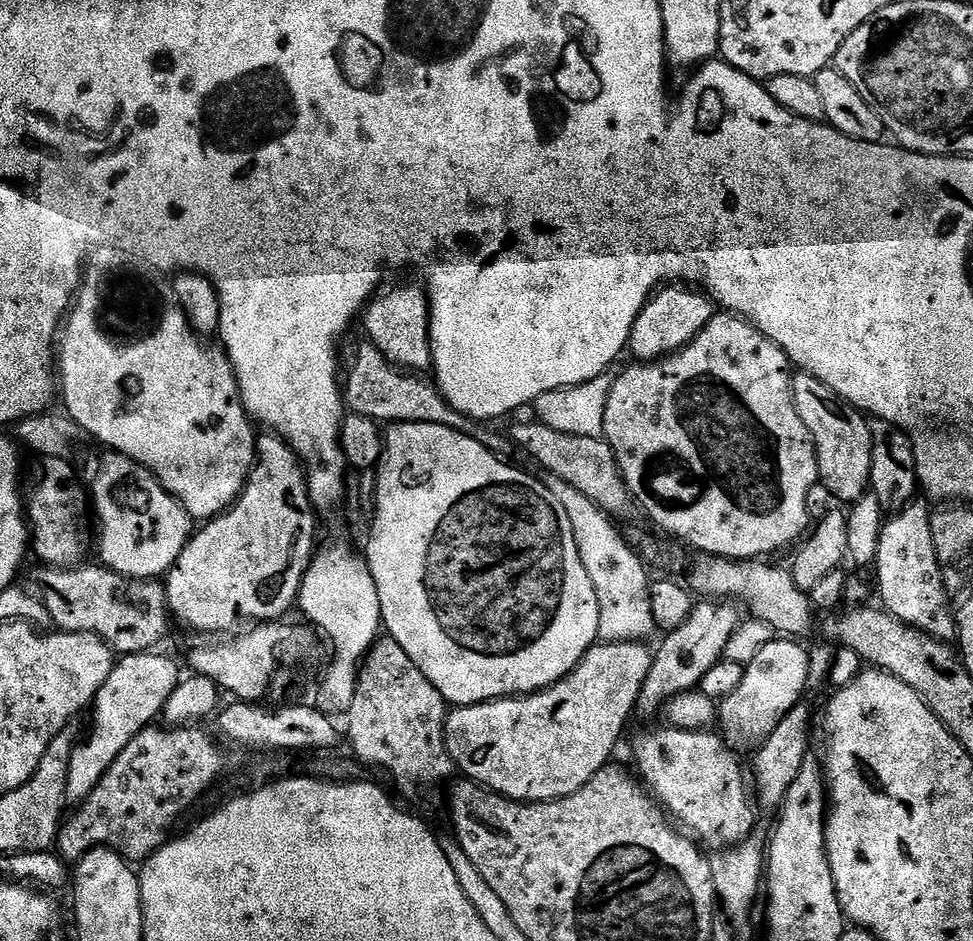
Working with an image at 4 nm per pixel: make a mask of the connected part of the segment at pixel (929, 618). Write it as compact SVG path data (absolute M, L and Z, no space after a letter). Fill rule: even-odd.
M913 502L885 519L880 530L875 568L876 584L880 587L879 603L883 611L889 612L909 628L916 628L938 640L948 642L957 635L954 612L948 609L948 598L944 594L946 578L936 557L930 508Z

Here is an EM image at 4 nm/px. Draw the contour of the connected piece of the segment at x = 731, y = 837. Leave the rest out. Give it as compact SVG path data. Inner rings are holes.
M663 727L646 733L636 744L635 771L656 803L677 825L685 824L680 826L689 833L720 835L724 842L737 842L751 835L757 827L757 809L749 785L744 785L746 772L736 761L737 753L731 752L715 731L683 732L680 728Z

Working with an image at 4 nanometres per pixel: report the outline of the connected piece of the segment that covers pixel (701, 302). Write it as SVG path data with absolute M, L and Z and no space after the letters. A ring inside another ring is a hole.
M682 284L662 286L652 293L631 327L627 342L629 353L632 352L632 358L641 363L666 358L692 341L715 314L715 305L705 293Z

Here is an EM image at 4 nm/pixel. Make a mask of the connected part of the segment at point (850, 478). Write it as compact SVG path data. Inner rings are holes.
M797 371L792 379L792 402L808 438L816 450L822 488L840 500L860 500L870 488L872 478L869 437L843 412L841 401L818 378L809 372Z

